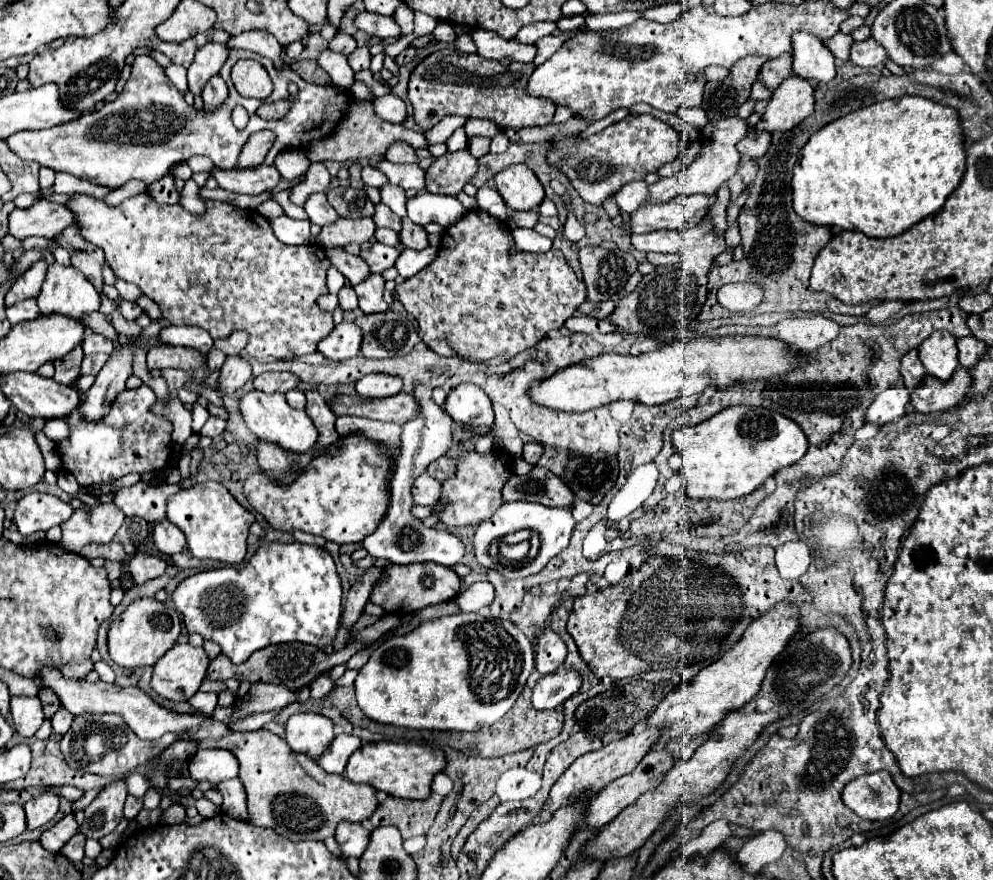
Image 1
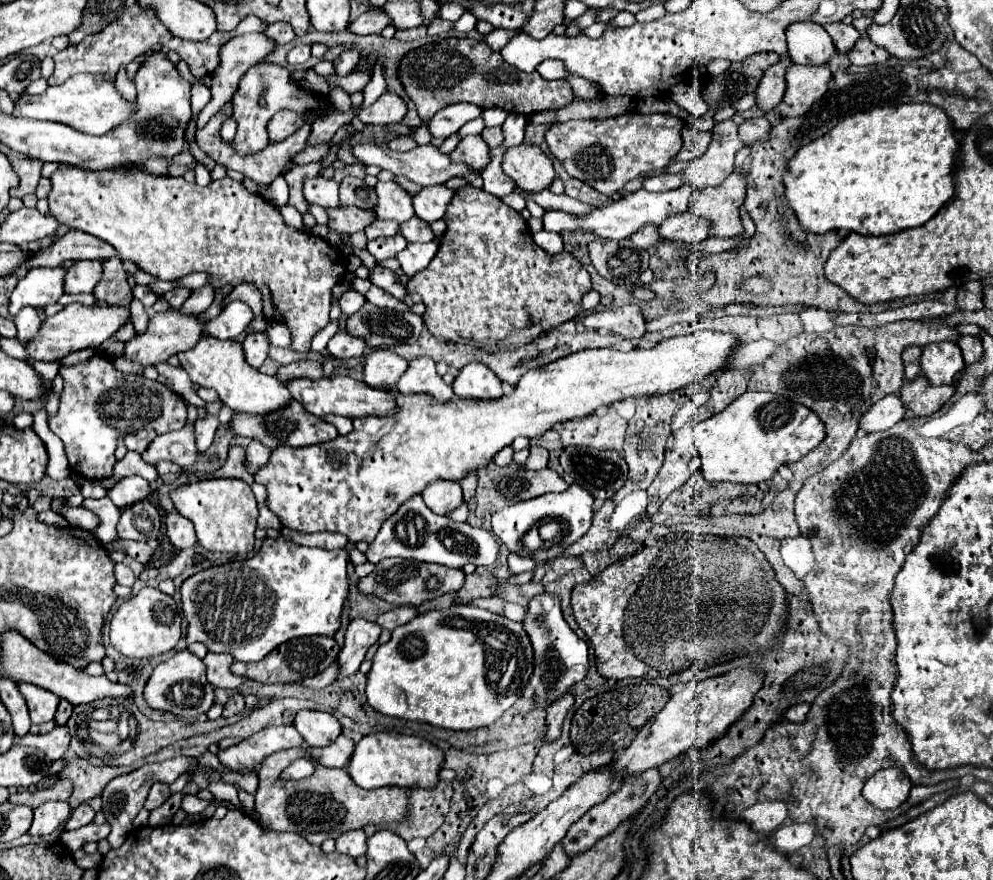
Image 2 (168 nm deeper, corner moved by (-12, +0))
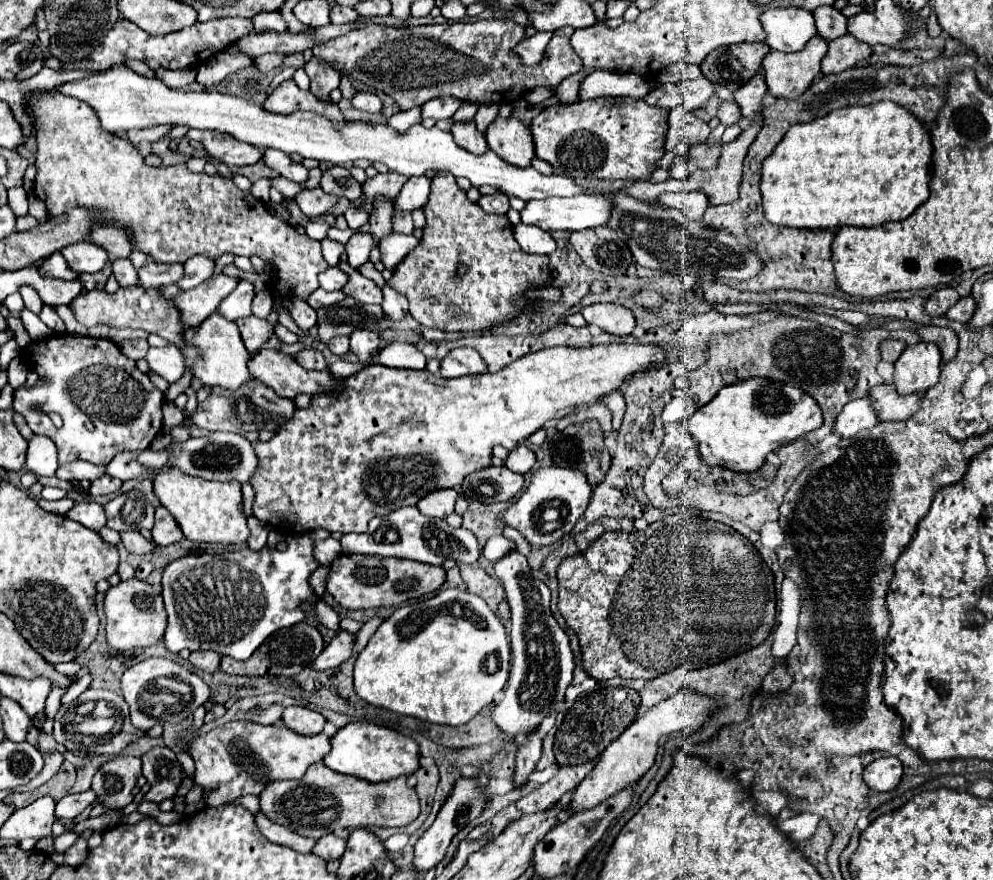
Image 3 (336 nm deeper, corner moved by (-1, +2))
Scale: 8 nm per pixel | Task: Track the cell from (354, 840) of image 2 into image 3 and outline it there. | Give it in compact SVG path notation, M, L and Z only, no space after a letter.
M331 833L331 835L325 835L323 839L317 841L317 845L313 847L313 853L329 861L329 859L339 859L345 847L347 847L347 841Z

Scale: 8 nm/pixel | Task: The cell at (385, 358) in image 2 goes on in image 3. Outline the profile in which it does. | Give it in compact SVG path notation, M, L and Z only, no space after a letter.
M357 329L351 337L351 351L359 357L361 363L367 363L371 357L379 353L379 335L369 329Z

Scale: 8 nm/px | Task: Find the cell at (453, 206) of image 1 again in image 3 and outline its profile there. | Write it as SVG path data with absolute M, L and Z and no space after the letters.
M411 177L397 197L395 213L413 213L415 209L423 209L429 197L429 183L427 177Z

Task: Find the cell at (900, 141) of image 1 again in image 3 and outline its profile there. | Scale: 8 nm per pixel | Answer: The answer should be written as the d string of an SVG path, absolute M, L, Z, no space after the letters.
M893 101L831 111L817 121L789 129L775 151L763 161L761 193L765 217L781 227L813 231L845 225L879 227L889 221L901 221L929 199L931 153L931 135L925 125Z

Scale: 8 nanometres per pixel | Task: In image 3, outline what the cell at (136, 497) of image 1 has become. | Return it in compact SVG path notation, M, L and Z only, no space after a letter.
M103 475L103 477L99 477L99 479L95 479L95 481L91 483L89 495L97 497L97 495L111 495L111 493L119 493L121 485L123 485L123 481L119 481L119 479L113 479L113 477L107 477L107 475Z

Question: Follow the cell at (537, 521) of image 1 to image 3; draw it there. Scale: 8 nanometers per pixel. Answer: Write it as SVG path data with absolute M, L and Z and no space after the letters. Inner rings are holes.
M545 467L545 469L539 469L539 471L533 473L533 479L531 479L529 487L523 491L523 495L513 505L509 505L507 509L503 509L497 515L497 519L501 521L503 527L517 529L529 541L529 545L537 545L537 547L553 545L563 535L571 533L571 529L575 527L575 521L587 509L589 499L591 499L591 493L593 493L593 487L587 483L587 479L585 479L583 473L579 473L575 469L563 469L563 467ZM549 501L561 501L567 507L567 517L563 519L563 525L557 531L553 531L553 533L541 533L541 531L535 529L535 513L537 513L537 509L541 505L545 505Z

